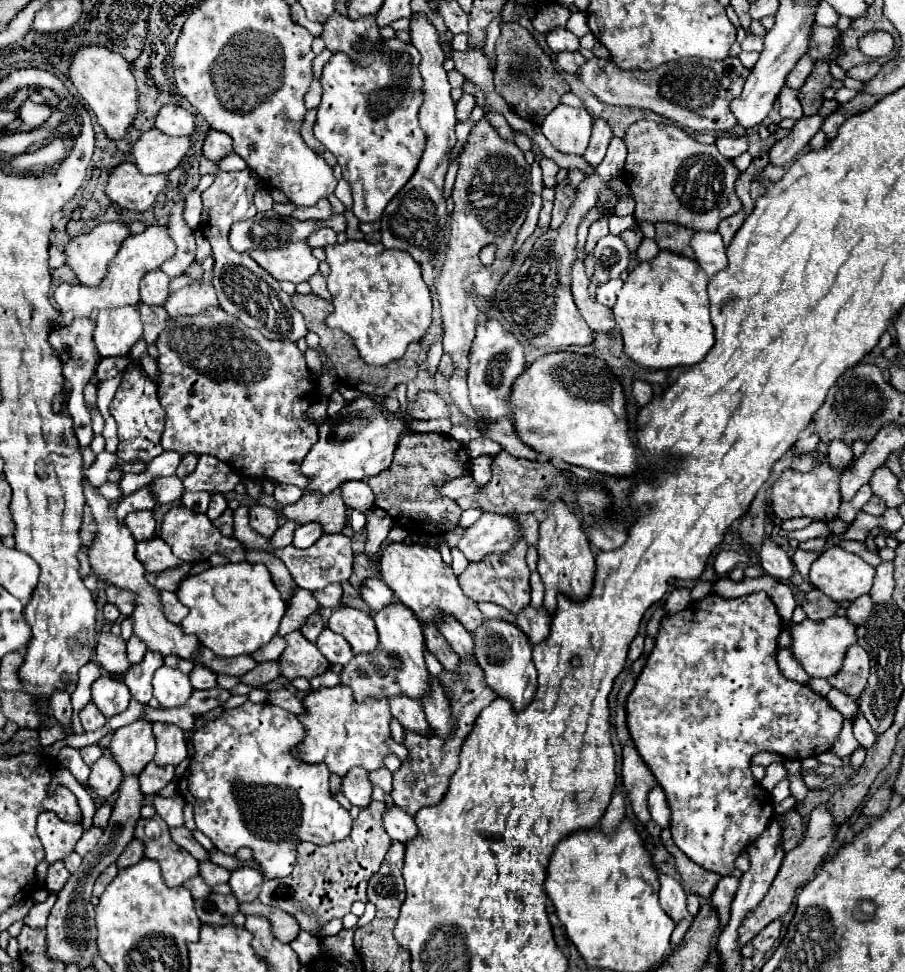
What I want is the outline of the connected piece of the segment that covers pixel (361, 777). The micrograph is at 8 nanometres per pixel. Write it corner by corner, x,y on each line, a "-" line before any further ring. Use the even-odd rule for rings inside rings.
352,768
342,778
342,794
350,800
352,806
366,808
372,800
372,784
368,780
368,772
364,768

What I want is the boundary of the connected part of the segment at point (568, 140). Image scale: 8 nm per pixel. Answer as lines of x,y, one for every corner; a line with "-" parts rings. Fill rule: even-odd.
560,104
544,118
540,130
556,150
582,156
590,142
590,120
594,118
586,112
586,108
572,108

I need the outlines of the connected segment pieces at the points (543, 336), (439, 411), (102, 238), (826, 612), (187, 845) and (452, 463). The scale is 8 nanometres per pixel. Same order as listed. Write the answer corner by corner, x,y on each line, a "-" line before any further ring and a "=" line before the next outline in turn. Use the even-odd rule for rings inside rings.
612,136
608,144
608,152
604,160
594,166
592,174
584,174
584,180
576,186
576,198
572,208
566,214
566,220
556,230
546,230
532,246
528,258
520,266
520,272
506,288
498,292
498,308
502,316
508,320
514,332
520,332
532,346
544,348
548,352
564,350
566,346
586,346
594,340
594,332
584,324
580,312
576,312
576,304
572,304
572,292
568,288
568,268
576,258
576,228
582,216
598,202
598,192
608,186
610,178
616,178
618,172
622,176
626,160
626,148
622,138
=
418,392
416,400
408,400
406,412
416,420
430,420
450,416
446,402
436,392
=
104,222
94,226
88,234
74,236
64,244
66,264
74,270
80,284
92,286
104,278
110,260
116,256
120,244
128,238
128,226
122,222
=
810,590
806,594
806,598
802,600
802,610
806,614
806,618
810,620
824,620
828,616
834,616
838,604
830,598
826,598
820,590
=
186,826
170,828
170,836
172,836
172,840
174,840
180,848
188,850
196,860
208,860
208,852
192,838
192,832
190,832
=
402,434
390,468
364,482
372,488
376,506
394,518
396,526
408,528
414,534
442,534
458,526
462,510
454,500
436,496
436,488
444,480
464,474
470,474
470,458
466,448
454,438
444,434

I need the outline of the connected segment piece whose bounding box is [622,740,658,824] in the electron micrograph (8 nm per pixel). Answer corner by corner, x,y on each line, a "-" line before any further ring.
632,740
624,744
624,762
622,762
622,780
624,790
628,792
628,798
632,802
632,810
636,818
642,824
648,824
650,812
648,812
648,794
656,784
656,778
648,770
648,766
640,760
640,754
636,752

